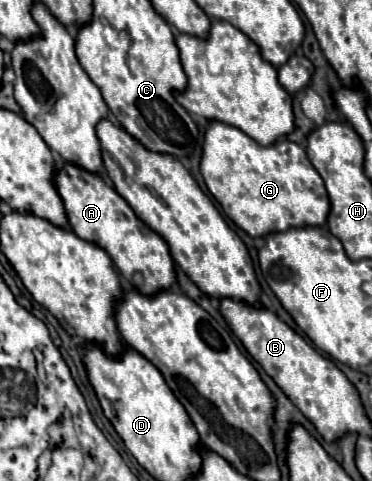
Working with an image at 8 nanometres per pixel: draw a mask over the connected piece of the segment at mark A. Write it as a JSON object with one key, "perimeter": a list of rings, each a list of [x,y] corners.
{"perimeter":[[[65,161],[55,173],[55,187],[73,233],[103,247],[125,279],[133,279],[133,275],[139,273],[143,277],[143,283],[139,285],[141,293],[151,295],[161,289],[169,289],[175,283],[175,263],[165,241],[133,213],[129,203],[111,185],[107,185],[99,173],[91,173]]]}

